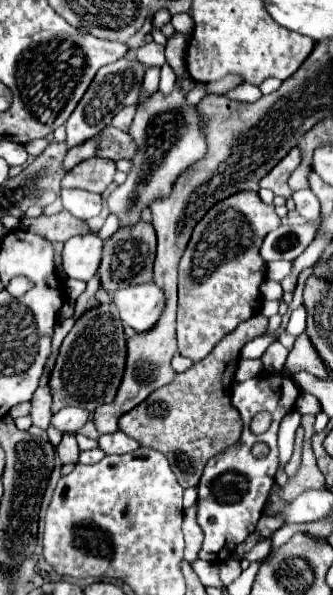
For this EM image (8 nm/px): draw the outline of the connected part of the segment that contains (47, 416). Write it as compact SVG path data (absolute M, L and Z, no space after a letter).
M47 386L43 388L37 388L33 398L31 398L31 412L29 412L31 420L33 420L33 426L41 428L41 430L47 430L49 422L51 422L51 392Z

